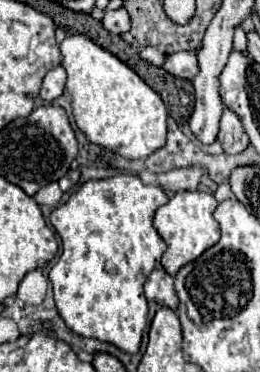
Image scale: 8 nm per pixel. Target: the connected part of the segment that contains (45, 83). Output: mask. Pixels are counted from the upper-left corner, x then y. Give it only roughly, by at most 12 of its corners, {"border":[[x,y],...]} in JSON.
{"border":[[62,66],[52,68],[40,88],[40,98],[52,102],[66,88]]}

